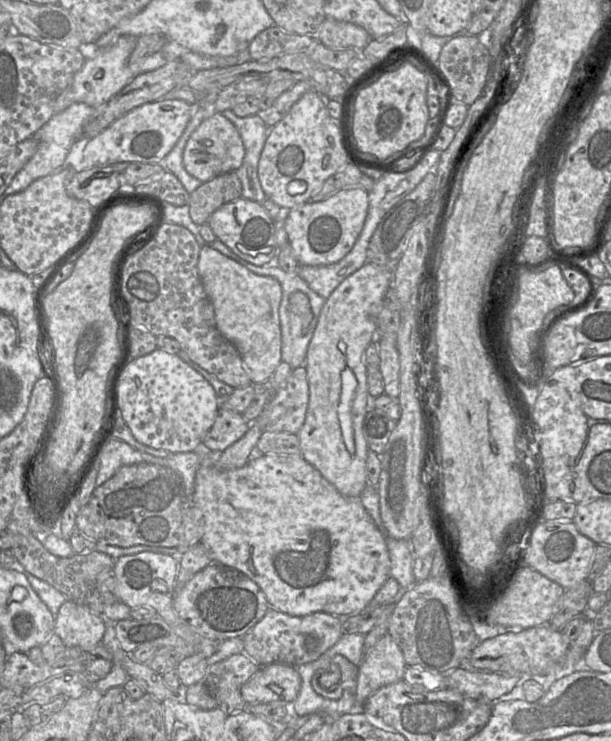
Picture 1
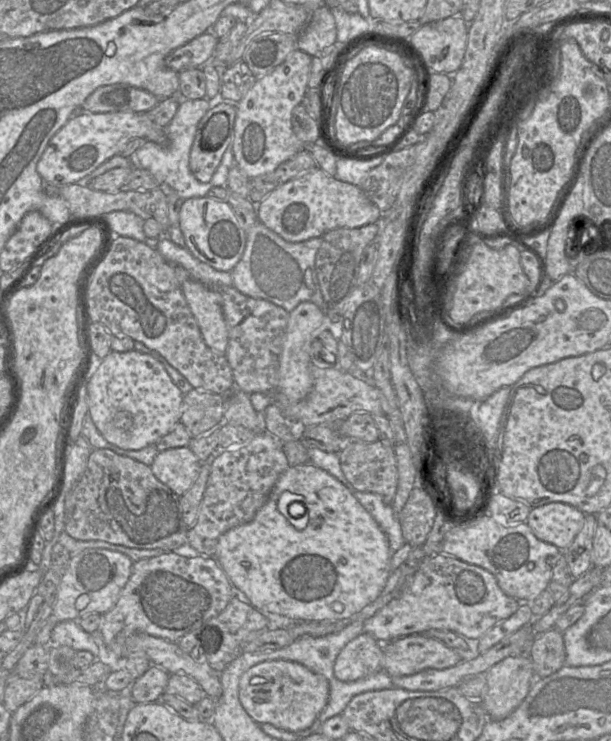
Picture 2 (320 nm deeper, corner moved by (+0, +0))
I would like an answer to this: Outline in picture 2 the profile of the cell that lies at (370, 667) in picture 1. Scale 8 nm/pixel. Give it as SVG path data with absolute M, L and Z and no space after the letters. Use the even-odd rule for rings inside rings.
M368 633L358 635L336 657L335 677L342 682L353 682L382 670L382 644Z

